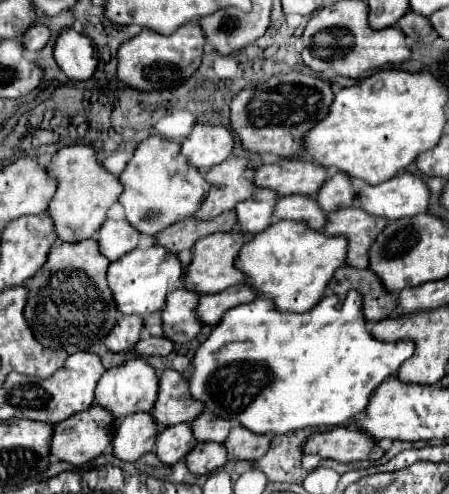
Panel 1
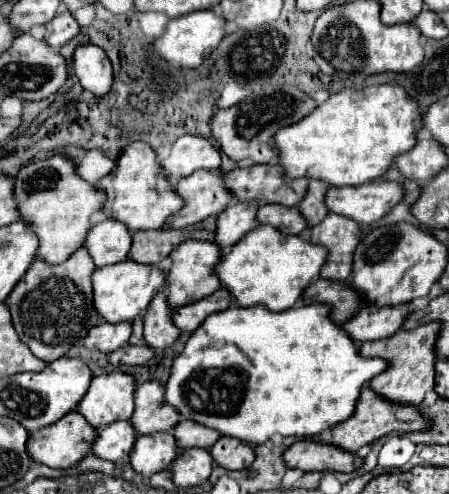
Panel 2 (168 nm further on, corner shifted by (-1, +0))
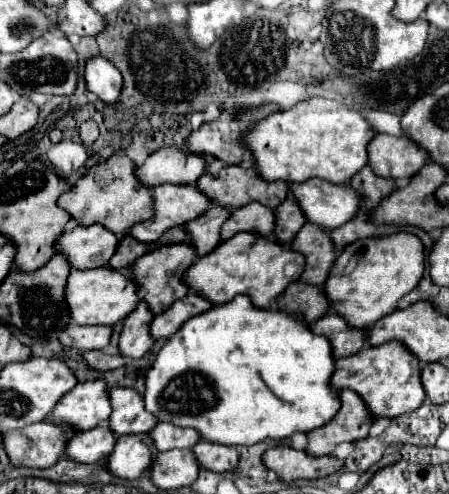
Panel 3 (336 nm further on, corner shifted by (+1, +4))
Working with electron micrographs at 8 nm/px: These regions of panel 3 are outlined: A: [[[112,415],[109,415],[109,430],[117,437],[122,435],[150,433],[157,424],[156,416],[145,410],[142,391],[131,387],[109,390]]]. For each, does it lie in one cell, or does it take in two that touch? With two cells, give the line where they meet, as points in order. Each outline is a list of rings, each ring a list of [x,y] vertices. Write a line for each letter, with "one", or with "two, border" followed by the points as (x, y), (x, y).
A: one

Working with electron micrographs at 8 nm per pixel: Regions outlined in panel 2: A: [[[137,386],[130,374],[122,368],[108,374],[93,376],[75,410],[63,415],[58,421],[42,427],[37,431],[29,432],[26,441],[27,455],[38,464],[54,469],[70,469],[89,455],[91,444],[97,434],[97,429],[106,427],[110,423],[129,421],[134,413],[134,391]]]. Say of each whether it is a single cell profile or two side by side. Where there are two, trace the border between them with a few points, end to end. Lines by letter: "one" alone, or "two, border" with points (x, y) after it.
A: two, border (74, 410), (85, 419), (96, 429)

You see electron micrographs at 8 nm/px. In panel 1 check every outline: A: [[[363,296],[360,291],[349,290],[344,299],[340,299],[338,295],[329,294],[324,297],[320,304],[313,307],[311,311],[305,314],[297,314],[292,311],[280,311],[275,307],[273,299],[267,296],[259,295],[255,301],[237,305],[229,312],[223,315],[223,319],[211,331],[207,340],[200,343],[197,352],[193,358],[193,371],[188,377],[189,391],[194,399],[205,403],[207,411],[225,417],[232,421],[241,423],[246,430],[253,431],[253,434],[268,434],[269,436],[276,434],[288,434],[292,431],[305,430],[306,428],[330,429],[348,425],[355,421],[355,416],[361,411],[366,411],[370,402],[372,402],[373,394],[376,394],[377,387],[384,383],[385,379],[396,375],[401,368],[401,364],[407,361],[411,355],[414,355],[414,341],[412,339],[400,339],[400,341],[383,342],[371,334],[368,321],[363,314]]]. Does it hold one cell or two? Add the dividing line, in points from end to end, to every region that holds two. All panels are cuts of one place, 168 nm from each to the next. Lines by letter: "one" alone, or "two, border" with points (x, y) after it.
A: one

